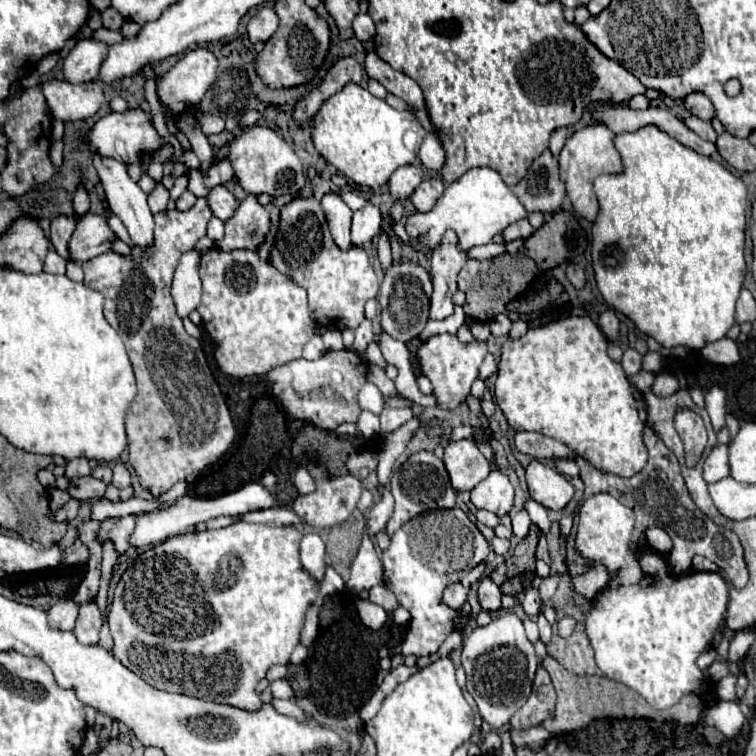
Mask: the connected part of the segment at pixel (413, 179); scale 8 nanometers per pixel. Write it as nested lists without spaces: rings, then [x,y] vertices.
[[[407,164],[407,166],[401,166],[397,168],[393,174],[391,174],[391,180],[389,180],[389,190],[395,198],[409,198],[413,194],[413,190],[419,186],[423,178],[423,172],[421,168],[413,166],[413,164]]]

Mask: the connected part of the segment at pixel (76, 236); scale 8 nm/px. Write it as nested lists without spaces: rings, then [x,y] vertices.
[[[87,212],[79,218],[71,236],[71,258],[77,262],[87,262],[99,254],[109,252],[115,240],[117,234],[107,224],[107,216]]]

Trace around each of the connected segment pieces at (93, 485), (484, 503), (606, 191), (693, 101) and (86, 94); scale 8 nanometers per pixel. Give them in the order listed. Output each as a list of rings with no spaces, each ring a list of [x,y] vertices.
[[[83,476],[83,478],[75,478],[69,482],[67,494],[77,500],[95,500],[95,498],[103,498],[105,486],[107,486],[105,482],[95,480],[93,476]]]
[[[491,470],[491,474],[483,482],[479,482],[479,486],[475,486],[475,490],[471,490],[471,502],[477,508],[497,514],[499,518],[503,518],[511,512],[513,498],[515,498],[513,486],[511,486],[509,478],[499,470]]]
[[[645,126],[645,128],[635,130],[635,132],[617,134],[615,136],[615,146],[621,152],[621,158],[623,158],[623,166],[625,166],[623,174],[621,176],[605,174],[605,176],[599,176],[595,180],[595,194],[597,194],[599,206],[601,206],[599,216],[597,216],[595,224],[593,224],[593,248],[591,248],[597,288],[599,288],[601,296],[605,298],[605,302],[609,306],[619,310],[627,318],[631,318],[633,324],[637,326],[637,330],[641,330],[647,336],[655,338],[663,348],[685,346],[685,348],[691,348],[691,350],[701,350],[705,344],[725,338],[727,330],[733,324],[737,324],[737,320],[735,320],[735,302],[739,298],[739,292],[741,292],[741,286],[743,286],[743,280],[745,280],[745,272],[747,272],[745,256],[743,256],[747,188],[741,182],[741,178],[731,174],[717,160],[713,160],[711,156],[697,154],[695,150],[683,146],[681,142],[677,142],[671,136],[667,136],[665,132],[661,132],[655,126]]]
[[[691,92],[687,98],[685,98],[685,108],[697,116],[697,118],[703,118],[703,120],[711,120],[715,116],[715,108],[713,108],[713,102],[703,94],[703,92]]]
[[[49,80],[43,84],[43,94],[53,118],[75,122],[91,118],[105,102],[101,82],[69,84],[65,80]]]

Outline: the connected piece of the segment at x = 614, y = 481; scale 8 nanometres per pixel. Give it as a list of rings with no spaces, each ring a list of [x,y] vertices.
[[[645,427],[643,439],[649,450],[649,462],[639,474],[635,474],[631,478],[605,474],[605,472],[597,470],[595,466],[591,466],[587,460],[583,460],[583,458],[577,460],[577,466],[581,468],[581,480],[585,482],[585,498],[599,494],[599,492],[609,492],[621,504],[631,508],[635,512],[635,528],[633,528],[633,538],[631,538],[631,544],[635,548],[643,540],[643,532],[649,526],[663,528],[673,540],[671,570],[675,574],[685,574],[687,570],[691,570],[693,556],[701,554],[701,556],[709,558],[711,562],[715,562],[721,570],[725,570],[735,588],[743,588],[747,584],[749,574],[747,574],[747,566],[743,562],[743,548],[739,544],[739,538],[731,530],[717,526],[695,506],[695,502],[691,500],[691,496],[685,488],[685,480],[679,472],[679,462],[677,462],[675,454],[663,444],[663,440],[655,434],[651,427]]]

